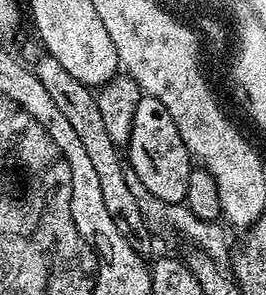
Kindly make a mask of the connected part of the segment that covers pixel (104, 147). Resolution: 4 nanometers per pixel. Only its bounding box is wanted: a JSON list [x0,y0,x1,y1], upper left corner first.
[33,54,151,254]

